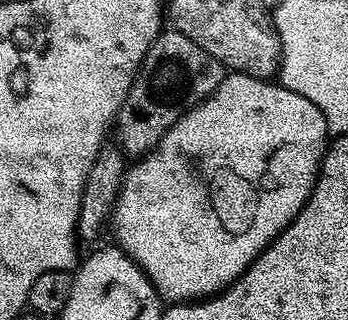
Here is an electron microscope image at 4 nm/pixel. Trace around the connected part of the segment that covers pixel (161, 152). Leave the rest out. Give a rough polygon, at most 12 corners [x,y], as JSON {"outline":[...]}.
{"outline":[[226,74],[126,170],[116,246],[170,304],[297,219],[331,132]]}

